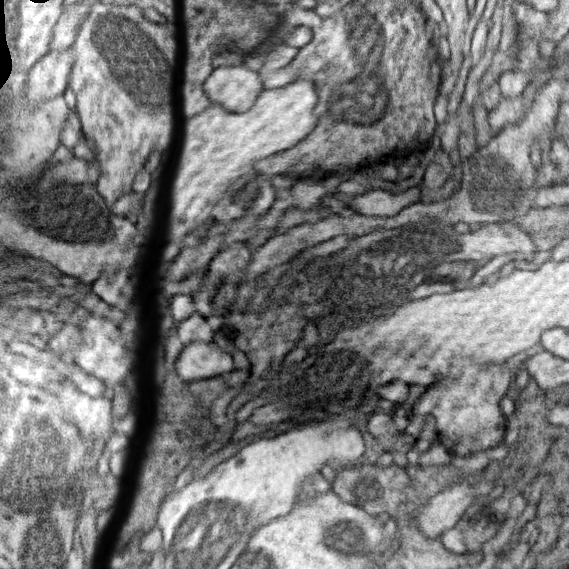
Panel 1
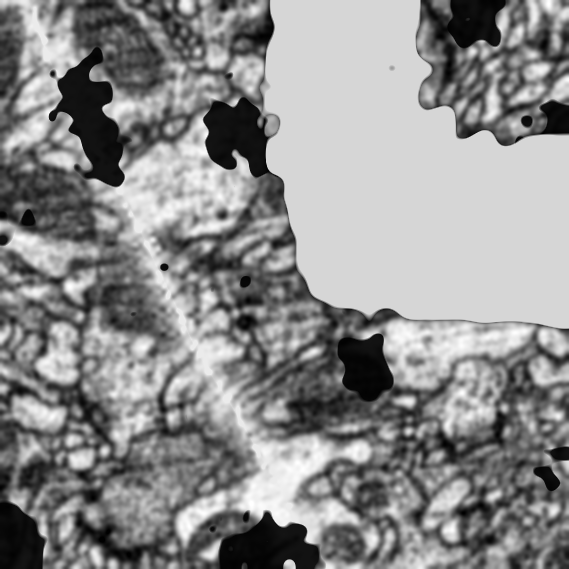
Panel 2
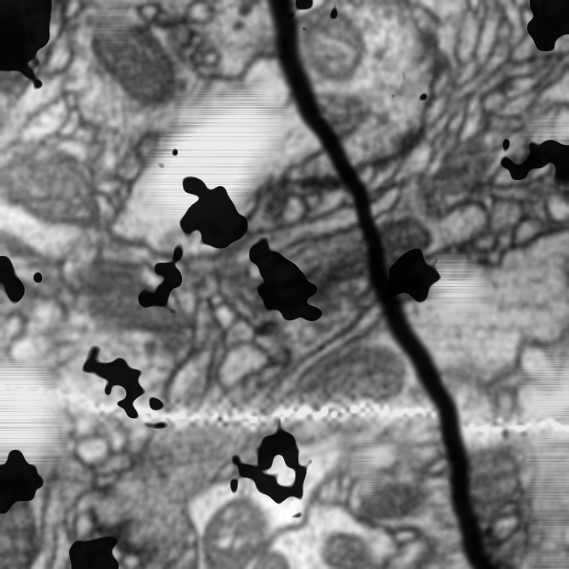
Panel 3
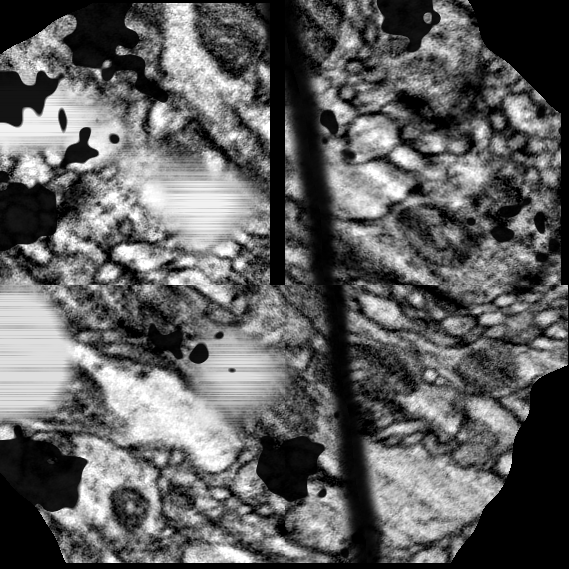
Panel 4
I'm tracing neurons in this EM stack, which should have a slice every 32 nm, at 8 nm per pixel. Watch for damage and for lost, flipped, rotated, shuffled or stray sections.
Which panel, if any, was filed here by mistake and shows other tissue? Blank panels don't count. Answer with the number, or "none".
none

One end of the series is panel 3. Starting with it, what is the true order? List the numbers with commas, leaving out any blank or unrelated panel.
3, 2, 1, 4

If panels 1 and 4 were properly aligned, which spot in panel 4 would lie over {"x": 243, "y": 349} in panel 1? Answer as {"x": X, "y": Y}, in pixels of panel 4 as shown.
{"x": 247, "y": 303}

